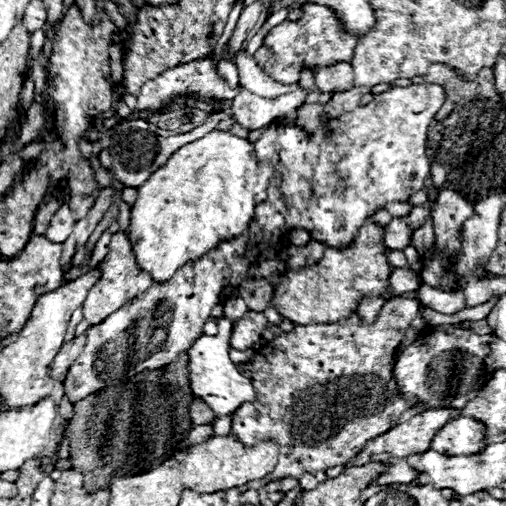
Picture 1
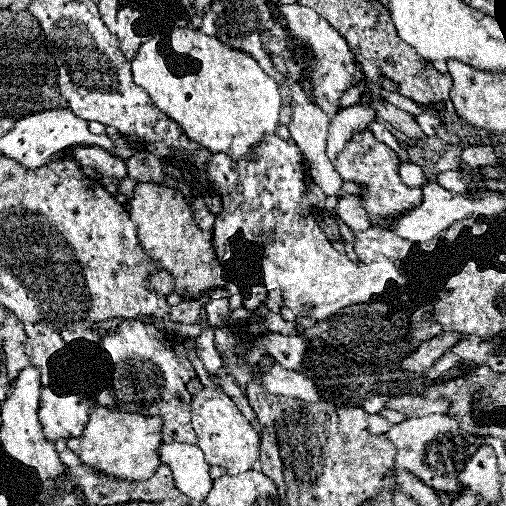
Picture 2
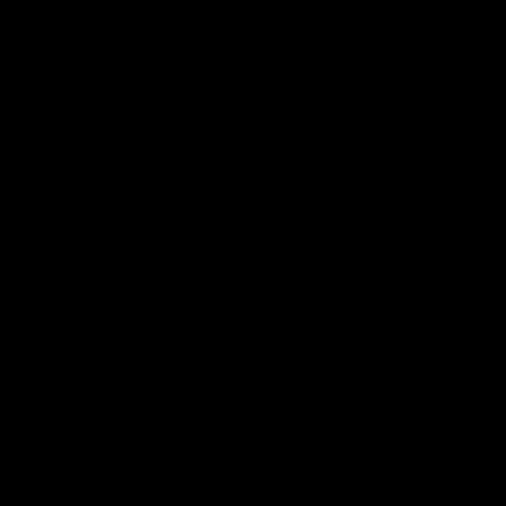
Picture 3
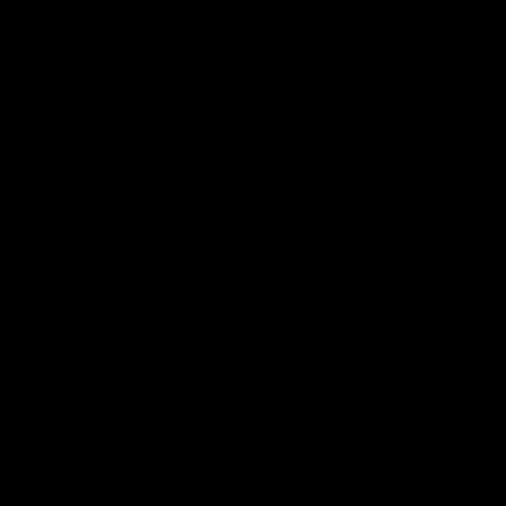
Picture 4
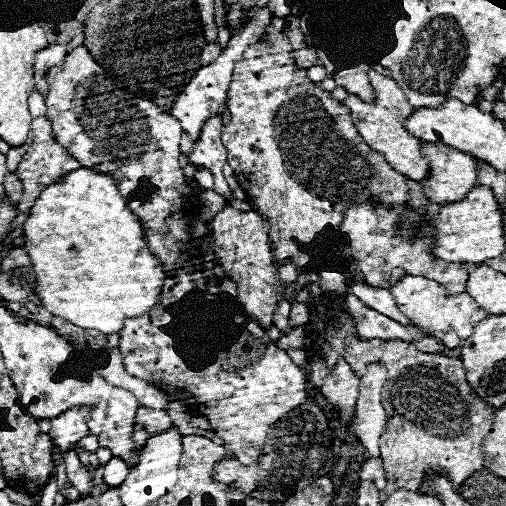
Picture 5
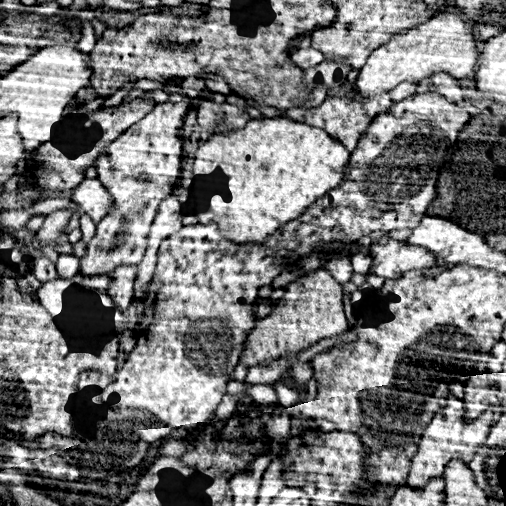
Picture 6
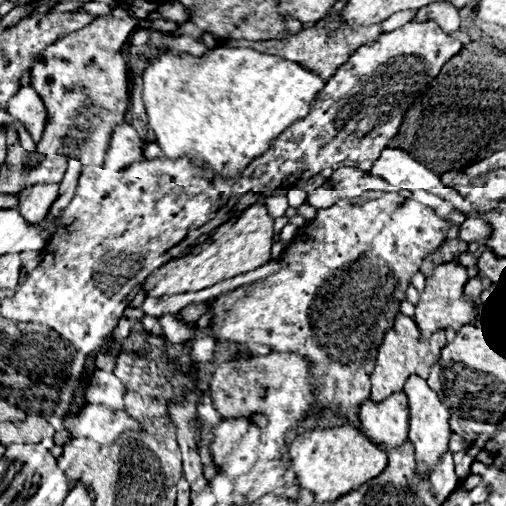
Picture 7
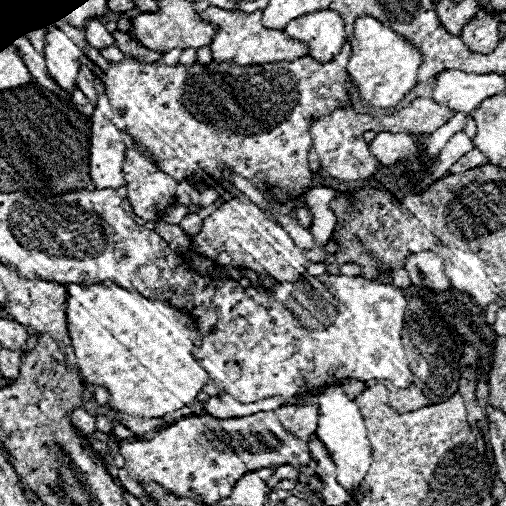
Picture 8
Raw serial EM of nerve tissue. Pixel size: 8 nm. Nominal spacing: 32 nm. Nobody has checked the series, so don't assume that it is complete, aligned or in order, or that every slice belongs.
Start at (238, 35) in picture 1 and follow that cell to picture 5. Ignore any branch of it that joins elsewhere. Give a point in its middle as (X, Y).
(78, 476)

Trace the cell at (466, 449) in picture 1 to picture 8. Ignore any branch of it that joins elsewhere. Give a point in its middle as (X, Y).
(324, 32)

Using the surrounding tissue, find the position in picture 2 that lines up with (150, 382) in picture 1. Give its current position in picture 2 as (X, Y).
(43, 78)

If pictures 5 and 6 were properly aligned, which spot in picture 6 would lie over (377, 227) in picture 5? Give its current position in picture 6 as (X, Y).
(351, 462)

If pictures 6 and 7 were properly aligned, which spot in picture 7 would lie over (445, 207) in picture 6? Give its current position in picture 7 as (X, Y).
(405, 141)

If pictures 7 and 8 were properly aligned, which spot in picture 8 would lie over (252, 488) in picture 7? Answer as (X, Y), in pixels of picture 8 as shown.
(431, 114)

